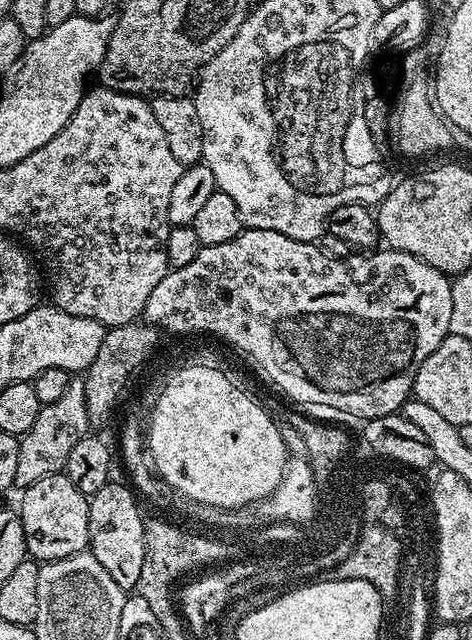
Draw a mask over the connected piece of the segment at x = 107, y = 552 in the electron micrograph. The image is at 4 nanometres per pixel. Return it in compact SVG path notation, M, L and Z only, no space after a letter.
M111 481L104 485L104 489L89 496L88 551L96 557L96 561L100 561L100 565L104 565L104 570L112 576L112 581L116 581L122 591L130 593L137 588L140 569L144 569L144 522L139 496L126 483L125 485Z

